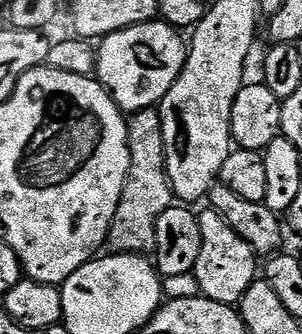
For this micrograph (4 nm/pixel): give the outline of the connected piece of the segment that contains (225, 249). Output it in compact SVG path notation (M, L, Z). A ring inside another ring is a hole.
M204 210L198 213L198 217L203 237L194 273L200 293L213 302L238 305L245 290L249 290L251 283L257 279L257 253L251 249L249 242L245 242L245 238L241 238L241 234L237 234L237 230L233 230L233 226L229 226L229 222L225 222L225 218L221 218L221 214Z

